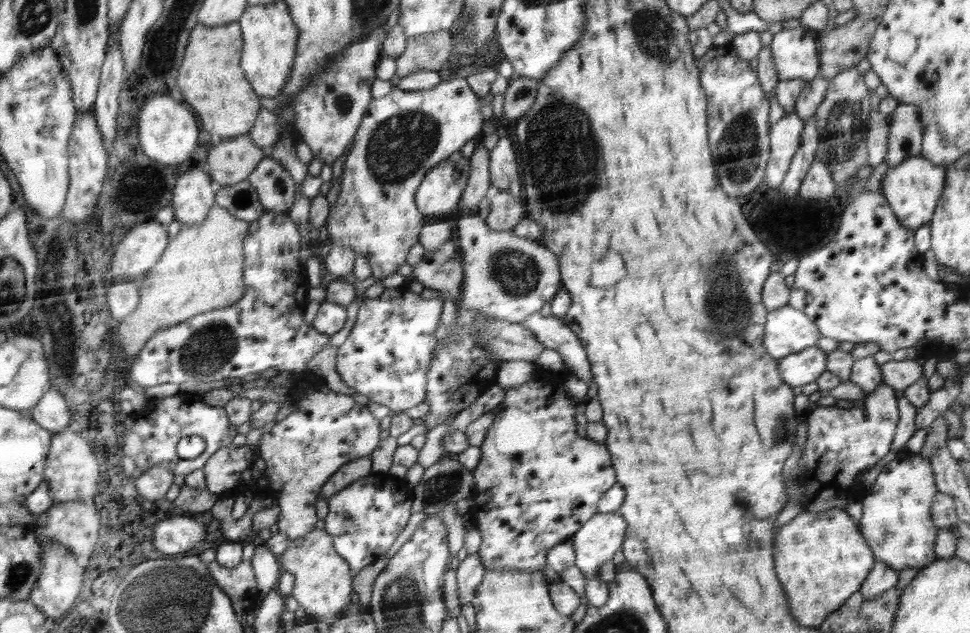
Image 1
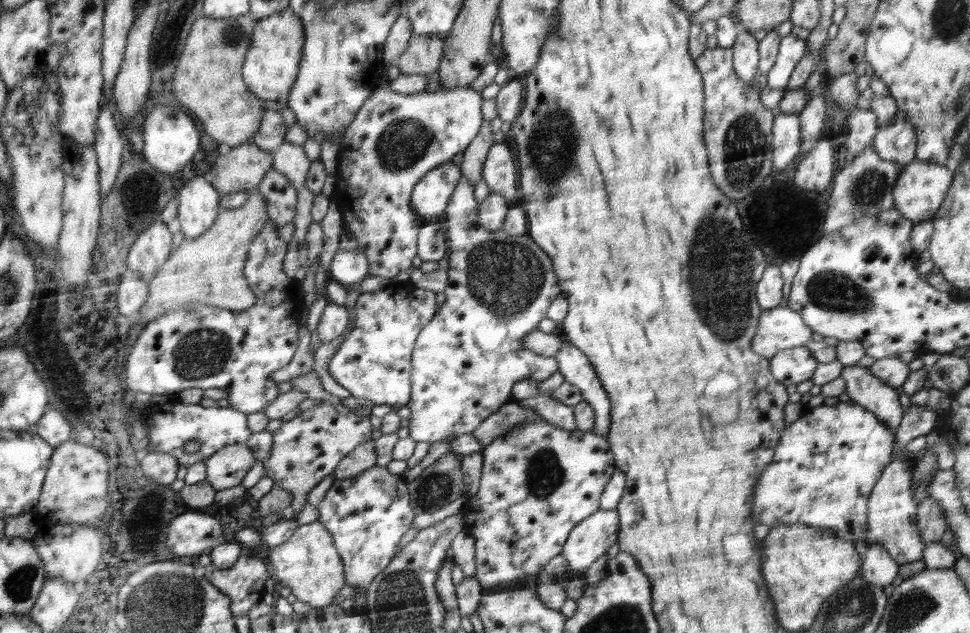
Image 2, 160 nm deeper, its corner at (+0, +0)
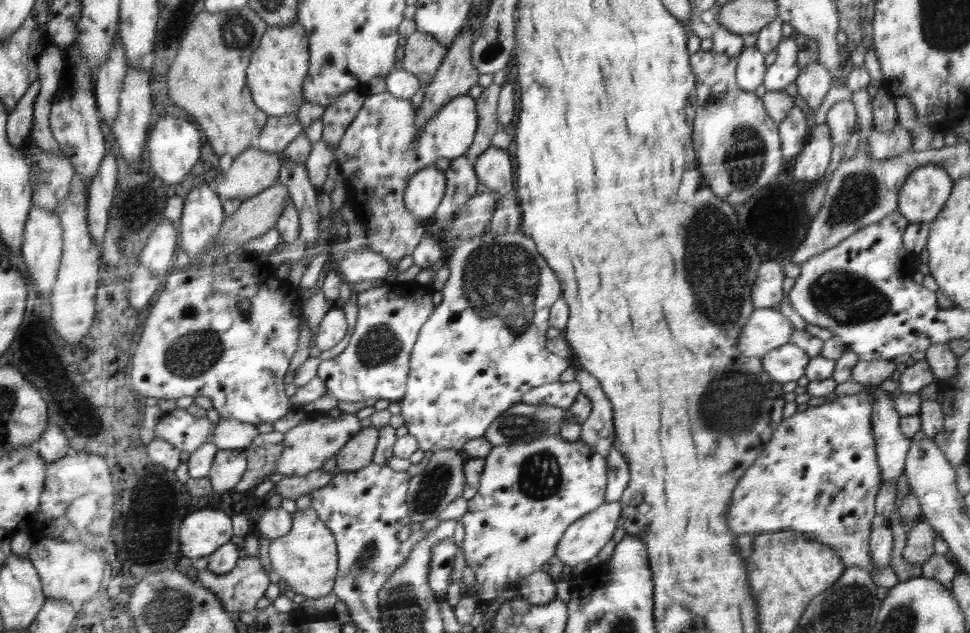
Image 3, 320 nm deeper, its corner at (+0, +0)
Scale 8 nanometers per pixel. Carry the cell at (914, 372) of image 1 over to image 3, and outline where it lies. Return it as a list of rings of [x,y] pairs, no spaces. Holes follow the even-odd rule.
[[[857,360],[851,371],[851,380],[855,380],[860,384],[878,386],[886,378],[894,378],[901,371],[902,366],[893,363],[891,360]]]

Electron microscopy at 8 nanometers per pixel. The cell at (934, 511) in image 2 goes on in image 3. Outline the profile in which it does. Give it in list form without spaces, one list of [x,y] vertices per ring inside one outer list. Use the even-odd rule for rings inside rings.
[[[922,515],[920,520],[913,526],[907,534],[906,545],[903,548],[902,556],[910,564],[921,564],[928,562],[935,553],[933,542],[938,531],[934,529]]]

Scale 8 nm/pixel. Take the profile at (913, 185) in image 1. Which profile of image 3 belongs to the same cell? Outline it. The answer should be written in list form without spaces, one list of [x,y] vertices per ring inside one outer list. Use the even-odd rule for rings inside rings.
[[[935,163],[921,165],[900,188],[897,212],[910,223],[931,222],[946,205],[953,187],[944,168]]]

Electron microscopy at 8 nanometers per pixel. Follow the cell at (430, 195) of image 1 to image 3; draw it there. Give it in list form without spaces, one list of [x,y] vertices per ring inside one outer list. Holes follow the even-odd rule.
[[[428,166],[414,174],[405,190],[405,203],[408,210],[418,219],[427,220],[441,205],[445,197],[449,180],[446,179],[446,172],[438,170],[437,166]]]

